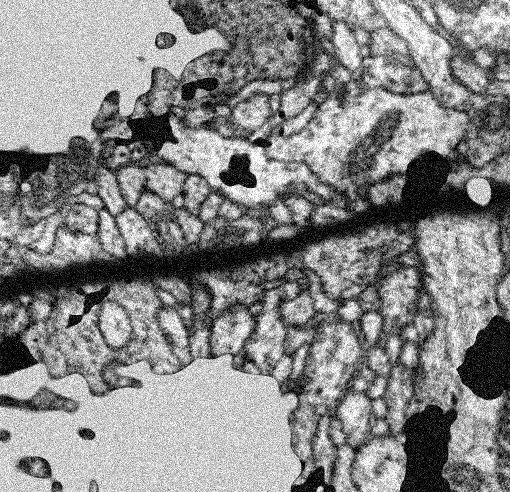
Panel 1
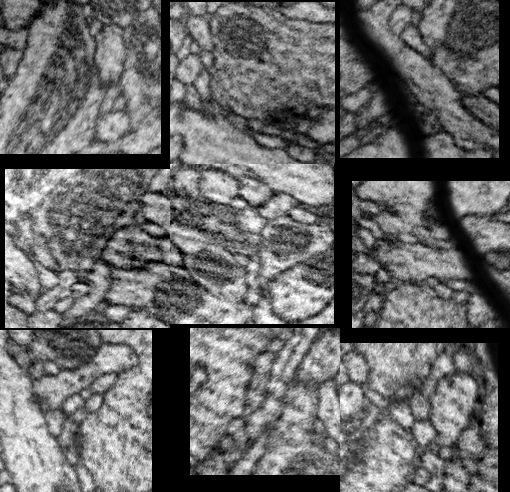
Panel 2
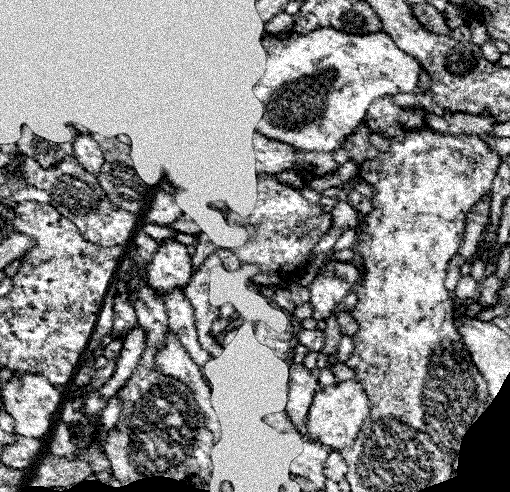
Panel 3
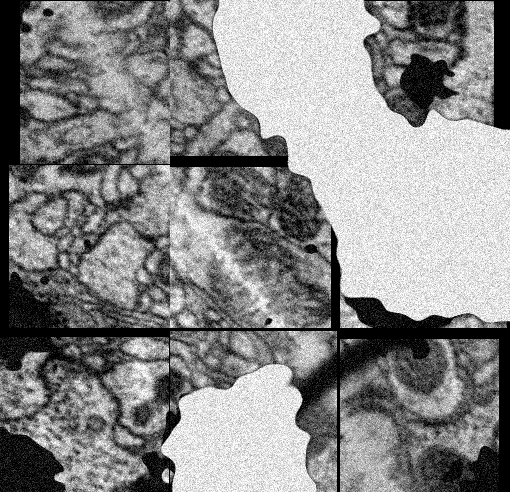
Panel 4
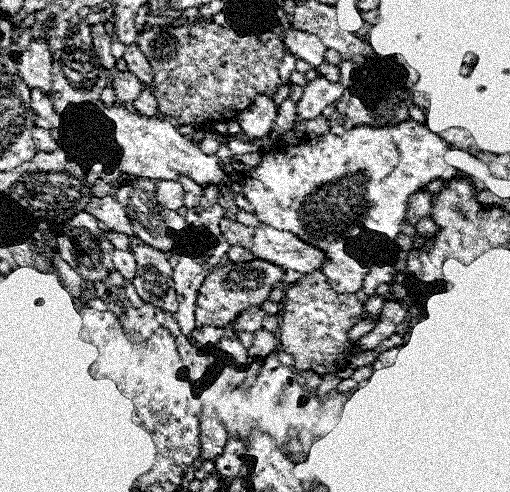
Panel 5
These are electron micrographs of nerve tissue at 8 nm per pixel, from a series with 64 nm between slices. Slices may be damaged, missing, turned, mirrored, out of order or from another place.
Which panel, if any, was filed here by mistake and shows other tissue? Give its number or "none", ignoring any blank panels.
4

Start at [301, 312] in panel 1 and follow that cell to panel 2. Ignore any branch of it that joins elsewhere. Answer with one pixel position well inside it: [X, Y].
[350, 397]

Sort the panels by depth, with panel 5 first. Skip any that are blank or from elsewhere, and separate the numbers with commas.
5, 3, 2, 1

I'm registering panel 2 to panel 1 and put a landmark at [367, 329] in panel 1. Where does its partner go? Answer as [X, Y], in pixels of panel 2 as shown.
[419, 438]

